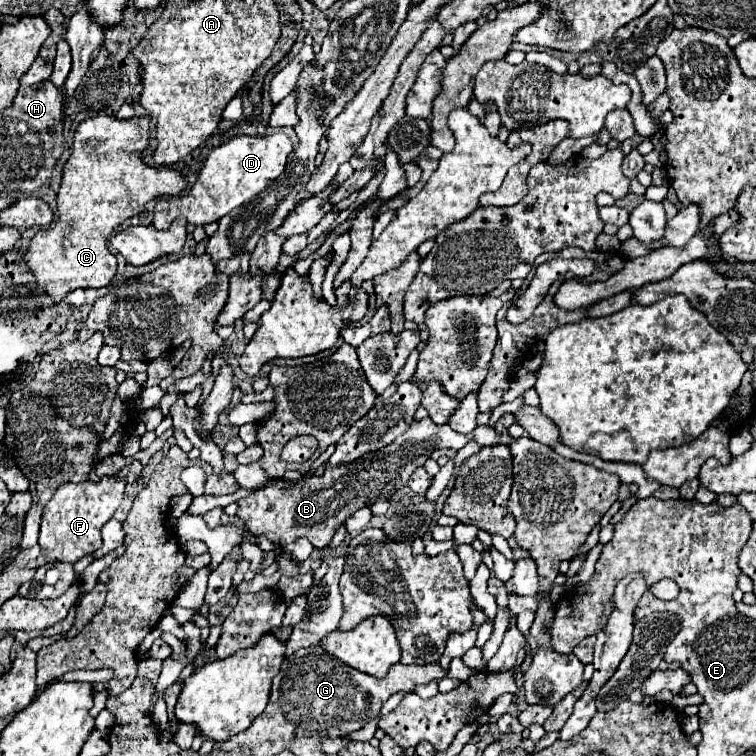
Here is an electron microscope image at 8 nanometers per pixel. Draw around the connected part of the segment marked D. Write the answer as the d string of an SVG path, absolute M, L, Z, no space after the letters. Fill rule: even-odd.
M273 133L273 135L263 135L263 137L259 135L257 137L249 137L249 135L231 137L229 141L225 141L223 145L215 147L209 153L203 169L199 171L195 185L191 187L187 195L162 198L155 205L153 225L157 229L167 229L173 223L173 219L179 219L179 217L185 217L193 225L207 225L207 223L219 221L223 215L227 215L235 207L259 195L269 185L269 181L277 179L283 173L291 151L293 151L293 141L285 133Z

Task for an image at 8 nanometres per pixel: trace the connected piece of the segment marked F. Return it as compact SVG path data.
M103 477L99 483L83 481L83 483L63 483L55 489L51 501L43 509L41 517L41 563L67 561L75 563L85 555L91 555L101 545L101 527L113 517L119 507L125 491L125 481L115 477Z

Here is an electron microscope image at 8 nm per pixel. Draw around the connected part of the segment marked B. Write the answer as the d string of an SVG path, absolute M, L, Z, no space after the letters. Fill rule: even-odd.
M425 417L425 433L417 431L421 423L415 421L413 435L403 433L397 437L391 445L385 449L379 449L375 453L369 453L345 467L327 467L323 475L311 475L297 483L285 481L285 479L271 479L267 485L255 489L249 497L239 499L239 511L237 515L247 523L249 531L253 535L267 537L275 547L285 547L287 543L293 543L299 537L309 539L315 547L323 549L329 545L333 533L345 519L355 513L359 507L373 505L379 497L387 493L395 493L403 485L407 485L407 479L411 473L407 469L415 469L417 465L423 465L423 451L427 449L461 449L469 441L477 441L481 447L485 445L497 445L497 443L513 443L513 437L505 429L503 433L497 433L493 427L475 427L471 433L457 433L447 423L435 425L429 417ZM415 443L415 449L405 449L405 445Z

